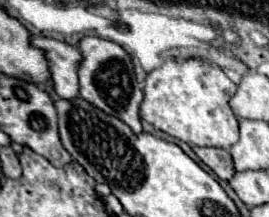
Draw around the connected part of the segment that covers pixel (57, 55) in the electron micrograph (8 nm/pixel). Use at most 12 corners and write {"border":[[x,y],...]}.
{"border":[[34,36],[46,52],[56,94],[80,94],[80,50],[66,42]]}

